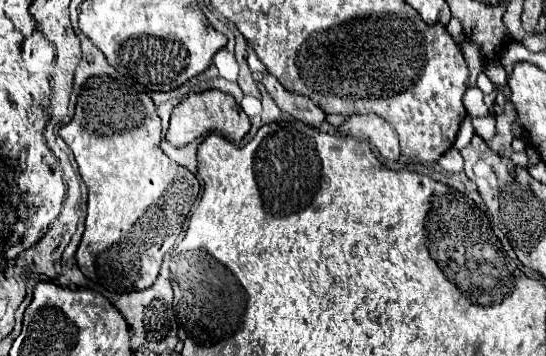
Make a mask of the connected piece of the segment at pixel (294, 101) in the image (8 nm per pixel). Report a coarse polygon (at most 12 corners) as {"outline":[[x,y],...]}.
{"outline":[[273,74],[261,82],[277,106],[297,120],[319,126],[325,112],[307,96],[285,90]]}

